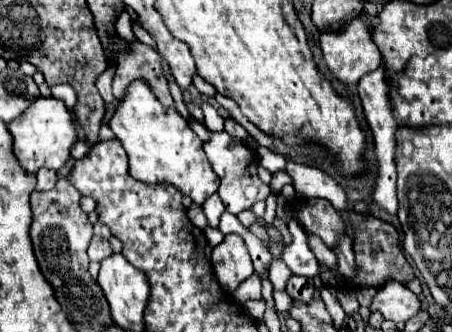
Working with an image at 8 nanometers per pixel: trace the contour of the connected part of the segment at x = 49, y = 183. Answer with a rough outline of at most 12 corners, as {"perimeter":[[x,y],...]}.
{"perimeter":[[40,169],[36,191],[50,191],[58,181],[56,171]]}

